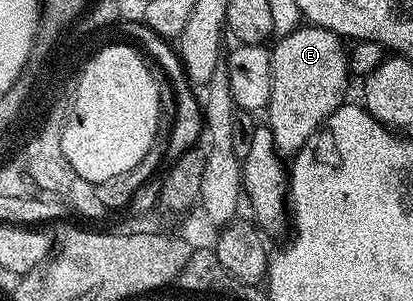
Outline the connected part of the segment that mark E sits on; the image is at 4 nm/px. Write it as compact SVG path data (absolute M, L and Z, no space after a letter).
M300 26L274 41L271 97L265 109L265 124L273 134L275 149L280 156L295 157L311 135L345 103L348 99L347 80L349 48L337 34L324 28Z

